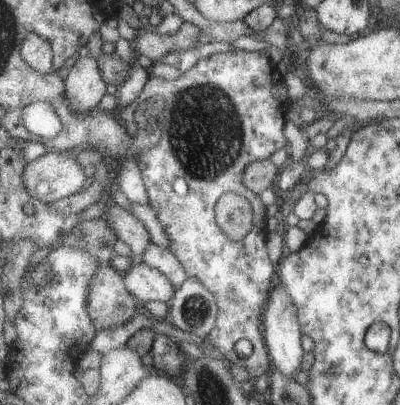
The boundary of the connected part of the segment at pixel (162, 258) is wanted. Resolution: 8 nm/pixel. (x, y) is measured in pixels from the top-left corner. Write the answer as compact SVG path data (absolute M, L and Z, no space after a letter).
M155 242L150 245L150 249L144 253L144 256L140 258L140 260L148 263L152 267L161 269L172 281L174 281L174 285L180 289L190 275L188 275L188 271L186 271L186 267L184 267L184 263L182 260L174 253L174 251L170 249L166 249L166 247L162 247Z

